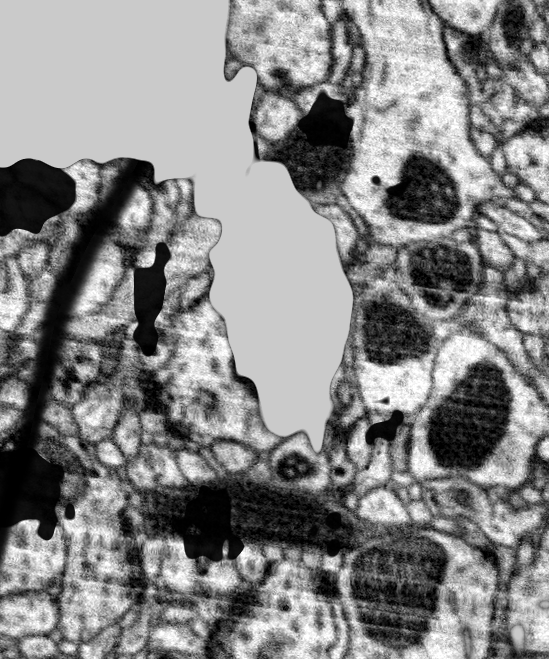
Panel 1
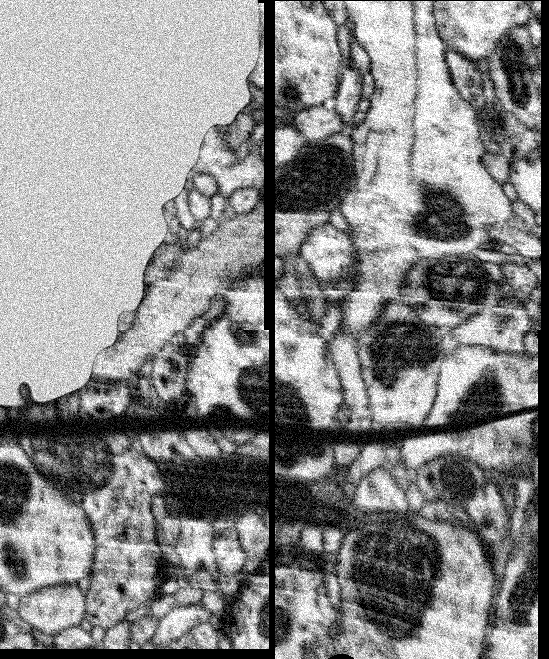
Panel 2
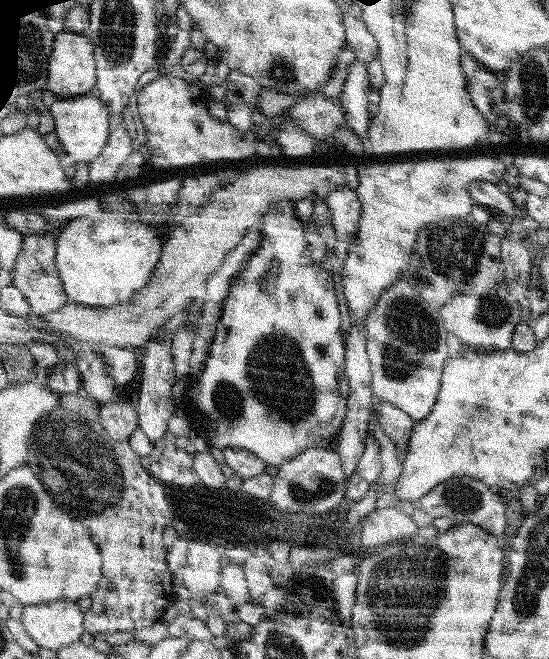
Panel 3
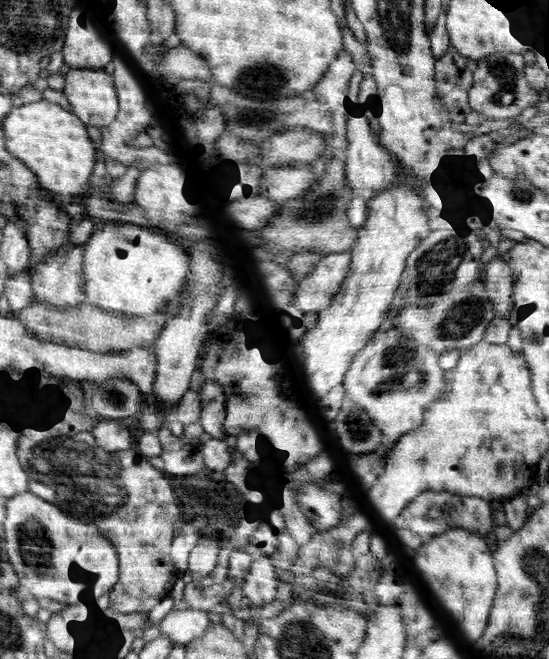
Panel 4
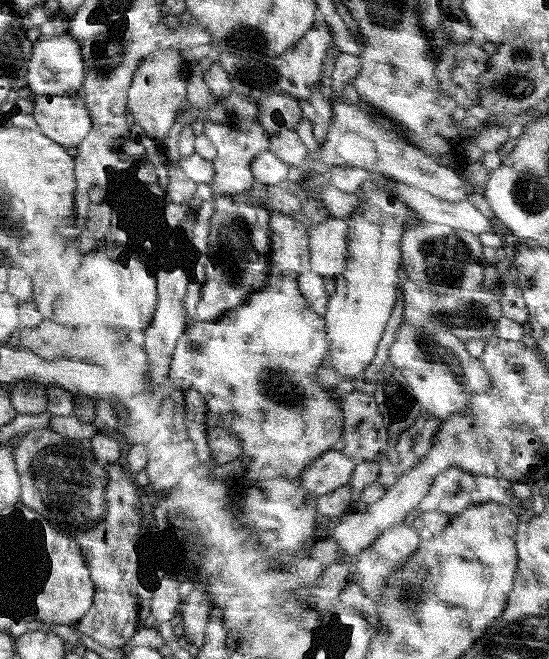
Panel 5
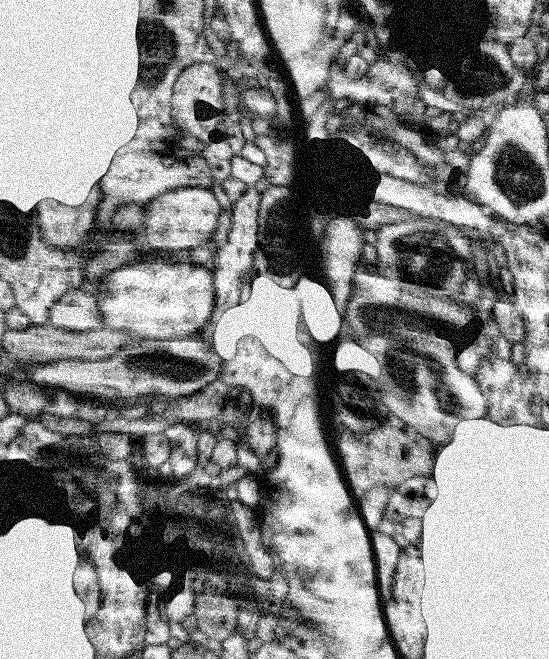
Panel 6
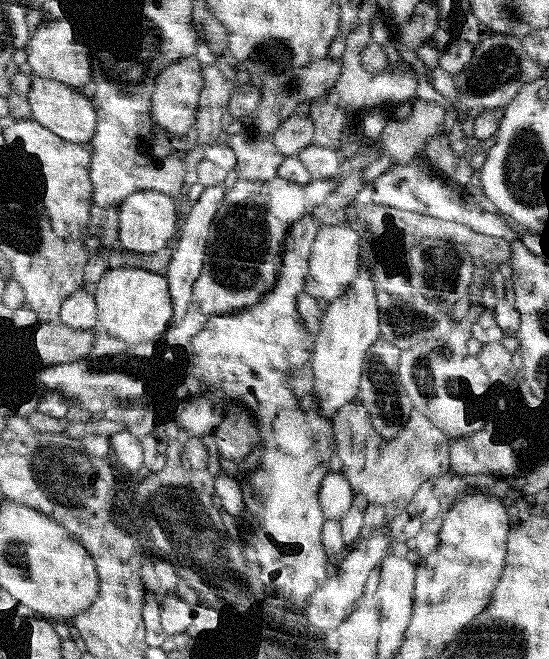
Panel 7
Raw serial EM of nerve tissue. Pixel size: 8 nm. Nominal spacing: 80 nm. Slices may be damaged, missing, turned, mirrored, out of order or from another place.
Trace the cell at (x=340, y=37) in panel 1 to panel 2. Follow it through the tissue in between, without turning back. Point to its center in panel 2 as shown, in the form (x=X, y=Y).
(x=346, y=100)

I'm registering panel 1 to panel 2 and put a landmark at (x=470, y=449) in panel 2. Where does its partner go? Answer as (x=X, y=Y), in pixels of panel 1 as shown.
(x=474, y=471)

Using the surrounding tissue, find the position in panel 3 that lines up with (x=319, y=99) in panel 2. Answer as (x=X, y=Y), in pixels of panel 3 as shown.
(x=323, y=85)

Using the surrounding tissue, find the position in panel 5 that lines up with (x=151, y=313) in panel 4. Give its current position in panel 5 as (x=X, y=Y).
(x=133, y=322)

